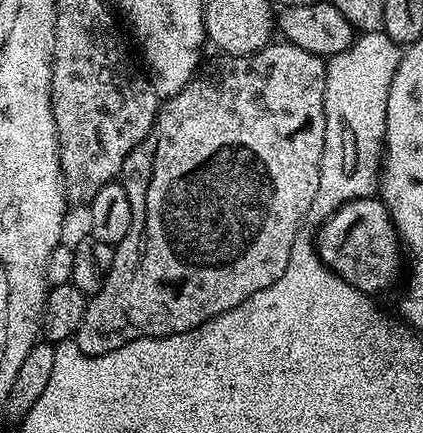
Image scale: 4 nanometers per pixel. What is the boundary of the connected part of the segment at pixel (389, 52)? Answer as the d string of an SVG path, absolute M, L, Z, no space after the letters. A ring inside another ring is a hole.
M382 29L369 30L360 33L356 37L355 42L345 48L345 52L337 52L326 59L327 75L325 76L325 100L323 107L325 108L325 148L321 156L321 184L317 196L311 205L309 215L310 221L315 221L315 224L322 223L323 219L337 209L338 206L344 206L347 202L352 202L354 198L370 198L376 193L379 185L379 176L381 173L381 163L385 157L385 132L387 131L387 101L389 100L389 84L393 84L393 76L399 67L401 57L401 47L398 42L394 42L388 34L383 33Z

